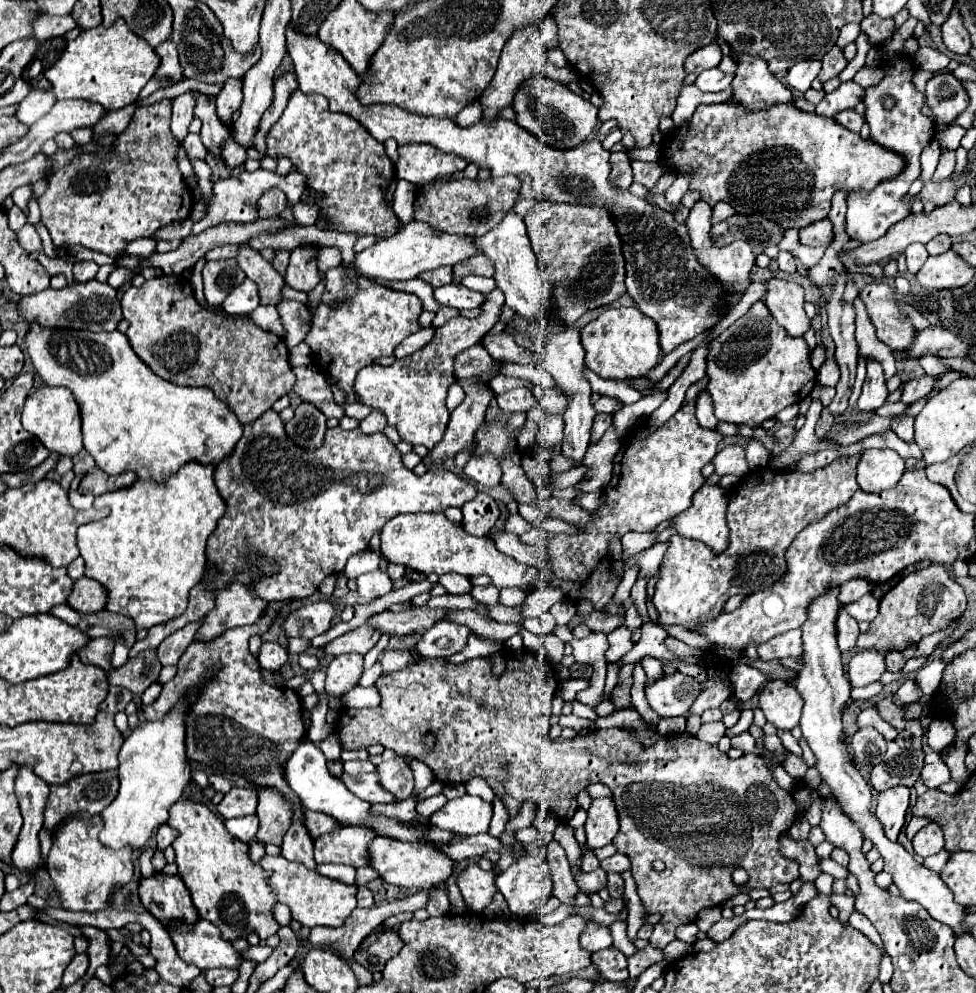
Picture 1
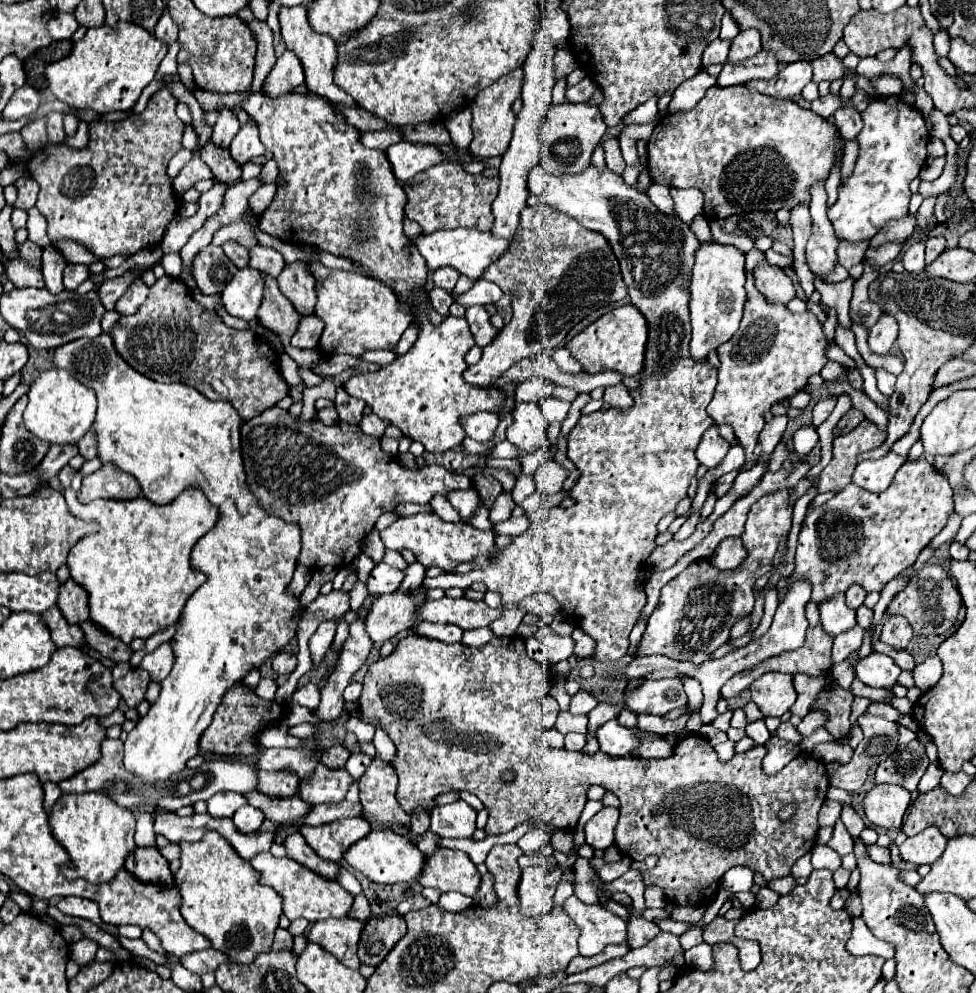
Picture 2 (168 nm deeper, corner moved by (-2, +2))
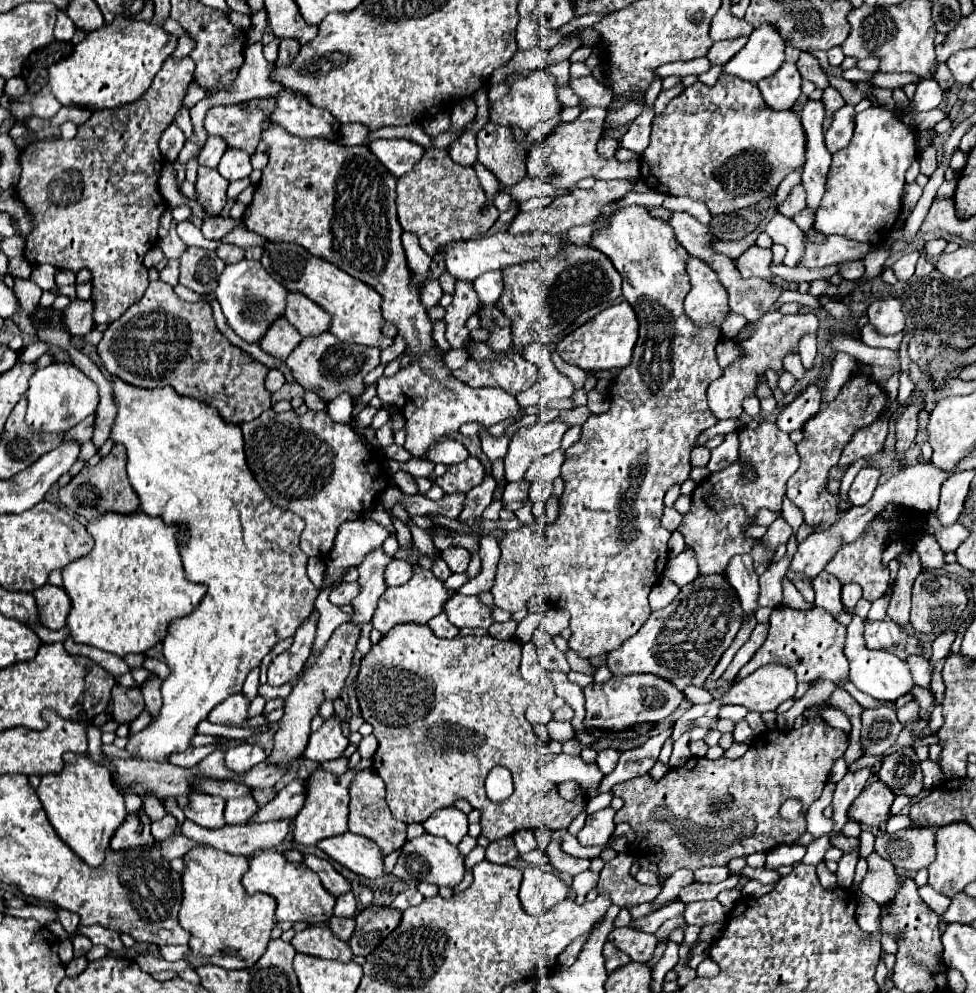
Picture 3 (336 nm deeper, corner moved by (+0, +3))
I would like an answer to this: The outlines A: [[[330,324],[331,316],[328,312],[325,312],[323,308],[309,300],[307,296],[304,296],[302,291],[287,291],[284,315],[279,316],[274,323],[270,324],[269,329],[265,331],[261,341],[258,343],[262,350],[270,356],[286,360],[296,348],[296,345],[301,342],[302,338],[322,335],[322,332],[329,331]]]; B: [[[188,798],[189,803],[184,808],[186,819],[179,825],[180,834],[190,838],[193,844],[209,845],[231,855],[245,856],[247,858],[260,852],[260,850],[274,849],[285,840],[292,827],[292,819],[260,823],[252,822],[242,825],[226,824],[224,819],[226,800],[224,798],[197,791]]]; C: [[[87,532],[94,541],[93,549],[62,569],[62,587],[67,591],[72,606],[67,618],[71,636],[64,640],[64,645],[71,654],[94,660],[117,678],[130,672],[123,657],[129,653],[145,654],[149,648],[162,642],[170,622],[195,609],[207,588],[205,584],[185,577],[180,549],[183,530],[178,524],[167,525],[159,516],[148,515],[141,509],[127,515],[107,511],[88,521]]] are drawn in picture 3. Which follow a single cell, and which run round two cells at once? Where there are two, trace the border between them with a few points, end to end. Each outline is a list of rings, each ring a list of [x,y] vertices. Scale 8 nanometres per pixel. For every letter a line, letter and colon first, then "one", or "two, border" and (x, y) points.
A: two, border (284, 314), (286, 320), (302, 337)
B: two, border (186, 819), (194, 820), (201, 826), (209, 828), (225, 825)
C: two, border (69, 638), (75, 642), (88, 644), (119, 655), (122, 658)

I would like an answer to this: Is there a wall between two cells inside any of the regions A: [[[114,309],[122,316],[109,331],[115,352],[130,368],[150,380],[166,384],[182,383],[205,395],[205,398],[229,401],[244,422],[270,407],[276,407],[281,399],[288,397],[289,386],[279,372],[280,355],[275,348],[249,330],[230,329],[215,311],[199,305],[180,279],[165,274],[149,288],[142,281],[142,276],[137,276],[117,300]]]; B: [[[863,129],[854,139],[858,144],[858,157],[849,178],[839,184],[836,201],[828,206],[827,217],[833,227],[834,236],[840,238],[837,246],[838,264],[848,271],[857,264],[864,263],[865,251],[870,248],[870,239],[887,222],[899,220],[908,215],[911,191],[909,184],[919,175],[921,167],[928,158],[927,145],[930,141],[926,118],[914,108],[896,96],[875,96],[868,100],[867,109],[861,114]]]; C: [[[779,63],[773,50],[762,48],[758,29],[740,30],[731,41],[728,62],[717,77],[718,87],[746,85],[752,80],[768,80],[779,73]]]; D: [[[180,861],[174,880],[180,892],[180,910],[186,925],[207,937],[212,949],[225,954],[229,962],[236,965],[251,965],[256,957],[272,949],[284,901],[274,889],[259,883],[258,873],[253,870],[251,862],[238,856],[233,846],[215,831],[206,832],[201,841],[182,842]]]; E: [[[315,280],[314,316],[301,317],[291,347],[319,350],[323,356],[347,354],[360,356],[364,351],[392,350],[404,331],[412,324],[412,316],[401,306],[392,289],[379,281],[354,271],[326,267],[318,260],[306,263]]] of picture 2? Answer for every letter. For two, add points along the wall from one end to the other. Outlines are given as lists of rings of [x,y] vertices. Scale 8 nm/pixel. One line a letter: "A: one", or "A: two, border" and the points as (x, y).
A: two, border (150, 288), (146, 298), (136, 311), (122, 316)
B: two, border (840, 239), (849, 241), (869, 239)
C: two, border (761, 47), (752, 56), (728, 62)
D: one
E: two, border (314, 316), (316, 315), (323, 322), (322, 333), (319, 337), (319, 350)

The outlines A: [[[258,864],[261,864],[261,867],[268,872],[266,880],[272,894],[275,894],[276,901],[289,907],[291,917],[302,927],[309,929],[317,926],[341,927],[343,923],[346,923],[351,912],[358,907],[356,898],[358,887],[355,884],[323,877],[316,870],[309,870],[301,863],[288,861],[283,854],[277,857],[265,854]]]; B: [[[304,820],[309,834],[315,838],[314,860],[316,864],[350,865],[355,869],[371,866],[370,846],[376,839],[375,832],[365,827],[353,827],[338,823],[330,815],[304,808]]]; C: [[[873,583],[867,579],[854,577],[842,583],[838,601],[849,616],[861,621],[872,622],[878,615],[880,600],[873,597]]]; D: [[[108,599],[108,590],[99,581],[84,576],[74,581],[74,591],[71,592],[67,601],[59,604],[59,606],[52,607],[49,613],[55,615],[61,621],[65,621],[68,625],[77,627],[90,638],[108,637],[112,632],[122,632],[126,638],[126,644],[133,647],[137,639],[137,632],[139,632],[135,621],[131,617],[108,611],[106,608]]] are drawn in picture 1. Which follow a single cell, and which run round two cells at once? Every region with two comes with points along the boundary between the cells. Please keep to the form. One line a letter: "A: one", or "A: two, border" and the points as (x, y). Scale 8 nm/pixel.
A: one
B: two, border (345, 825), (330, 831), (315, 838)
C: two, border (870, 593), (862, 594), (842, 606)
D: two, border (66, 601), (70, 606), (81, 612), (97, 612), (105, 608)

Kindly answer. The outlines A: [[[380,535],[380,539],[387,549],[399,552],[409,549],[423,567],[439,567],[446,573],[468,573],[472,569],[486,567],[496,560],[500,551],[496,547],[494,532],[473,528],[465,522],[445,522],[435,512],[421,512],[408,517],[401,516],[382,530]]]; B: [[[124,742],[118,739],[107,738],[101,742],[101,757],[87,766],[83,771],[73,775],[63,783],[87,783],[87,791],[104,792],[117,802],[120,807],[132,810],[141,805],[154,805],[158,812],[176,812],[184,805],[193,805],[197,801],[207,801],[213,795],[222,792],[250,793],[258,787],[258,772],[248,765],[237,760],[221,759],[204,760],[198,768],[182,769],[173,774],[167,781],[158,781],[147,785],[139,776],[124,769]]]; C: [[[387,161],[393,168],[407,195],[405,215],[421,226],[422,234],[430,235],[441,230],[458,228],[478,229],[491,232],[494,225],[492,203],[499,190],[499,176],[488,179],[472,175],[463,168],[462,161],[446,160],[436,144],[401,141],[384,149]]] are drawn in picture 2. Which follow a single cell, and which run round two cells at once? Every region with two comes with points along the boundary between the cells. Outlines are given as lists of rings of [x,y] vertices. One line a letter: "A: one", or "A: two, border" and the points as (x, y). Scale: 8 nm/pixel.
A: one
B: one
C: two, border (445, 160), (424, 168), (402, 184)

